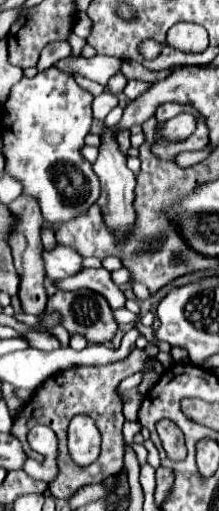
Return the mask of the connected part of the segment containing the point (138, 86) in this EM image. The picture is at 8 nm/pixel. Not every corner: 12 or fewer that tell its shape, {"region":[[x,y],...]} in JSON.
{"region":[[128,80],[124,94],[134,100],[148,90],[148,82]]}

